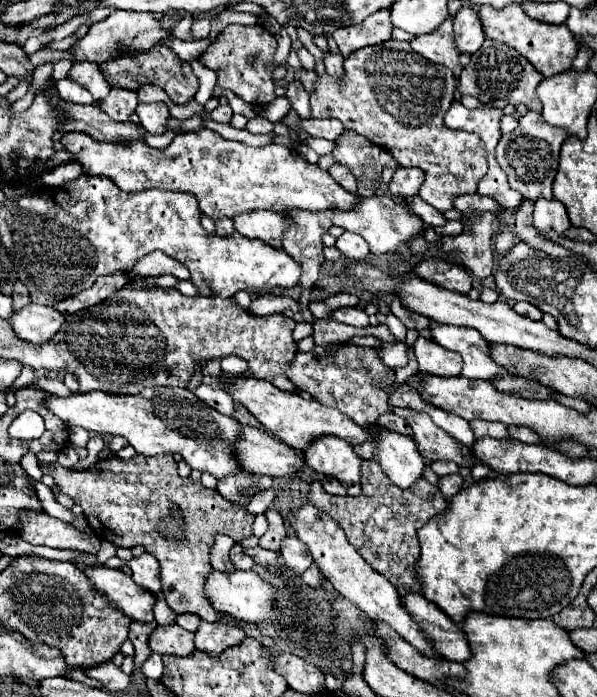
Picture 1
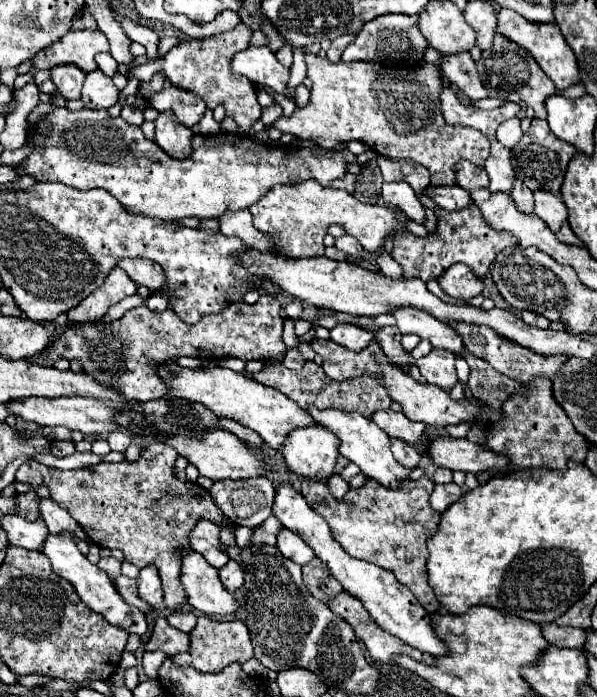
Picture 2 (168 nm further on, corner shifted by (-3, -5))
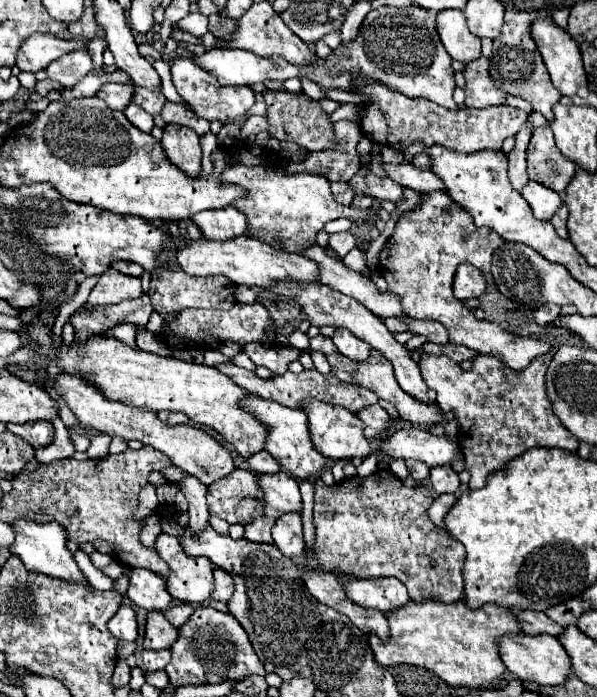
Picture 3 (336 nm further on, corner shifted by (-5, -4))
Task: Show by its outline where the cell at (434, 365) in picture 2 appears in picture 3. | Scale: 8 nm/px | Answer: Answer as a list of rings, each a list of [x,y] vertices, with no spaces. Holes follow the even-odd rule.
[[[554,342],[552,354],[536,358],[524,372],[514,372],[502,364],[502,360],[496,360],[488,354],[480,354],[468,372],[464,372],[448,356],[424,354],[420,358],[418,364],[422,378],[428,388],[438,394],[436,404],[444,412],[454,410],[460,422],[458,442],[462,444],[466,470],[470,472],[470,488],[484,488],[490,474],[504,470],[510,460],[530,448],[554,446],[570,452],[578,450],[580,440],[562,428],[562,422],[558,416],[554,416],[550,398],[546,394],[546,370],[558,346],[560,344]]]

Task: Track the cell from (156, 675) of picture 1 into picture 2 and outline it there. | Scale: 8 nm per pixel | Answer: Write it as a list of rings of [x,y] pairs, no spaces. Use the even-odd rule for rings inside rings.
[[[152,651],[152,653],[144,653],[142,657],[142,667],[144,667],[144,673],[150,677],[150,679],[156,679],[158,677],[158,669],[162,665],[162,661],[166,659],[166,653],[160,653],[160,651]]]

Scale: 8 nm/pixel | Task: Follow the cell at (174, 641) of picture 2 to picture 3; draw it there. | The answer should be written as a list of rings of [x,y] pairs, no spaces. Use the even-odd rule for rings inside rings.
[[[150,612],[146,620],[146,650],[166,650],[178,638],[178,630],[164,618],[162,612]]]

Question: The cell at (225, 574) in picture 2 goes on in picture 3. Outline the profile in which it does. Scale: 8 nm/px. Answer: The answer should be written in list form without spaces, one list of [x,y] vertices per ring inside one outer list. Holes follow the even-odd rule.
[[[214,568],[214,580],[216,580],[216,588],[212,592],[212,598],[228,602],[230,596],[234,594],[234,580],[232,580],[232,576],[228,572],[222,572],[222,568]]]

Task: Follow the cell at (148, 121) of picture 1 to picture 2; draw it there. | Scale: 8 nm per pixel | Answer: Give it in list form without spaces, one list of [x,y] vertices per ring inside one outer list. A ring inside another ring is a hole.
[[[160,113],[156,119],[156,143],[174,159],[192,155],[192,129],[180,125],[172,113]]]

